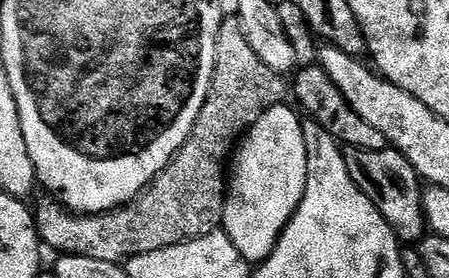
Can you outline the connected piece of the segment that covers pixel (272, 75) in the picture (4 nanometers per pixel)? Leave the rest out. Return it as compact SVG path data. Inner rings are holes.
M238 16L226 18L219 32L217 43L217 59L211 90L207 96L205 107L201 107L201 115L197 115L197 123L189 135L189 139L179 148L179 154L160 171L159 176L126 207L111 209L108 213L92 213L80 215L58 200L50 199L40 209L34 210L35 225L39 229L39 240L48 250L56 249L56 254L89 259L105 259L106 261L126 262L136 253L161 251L165 247L180 245L198 237L216 232L223 224L223 209L227 206L229 192L229 162L236 152L237 146L247 136L247 132L273 107L284 104L289 97L289 81L286 76L273 67L269 67L253 51L249 39Z

